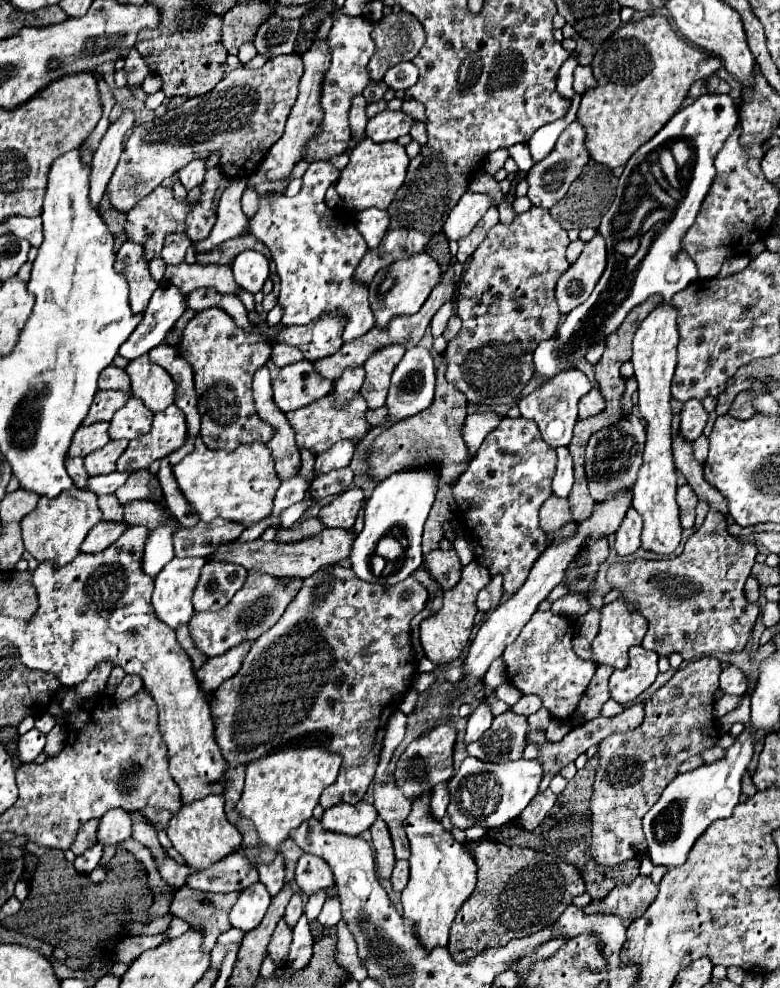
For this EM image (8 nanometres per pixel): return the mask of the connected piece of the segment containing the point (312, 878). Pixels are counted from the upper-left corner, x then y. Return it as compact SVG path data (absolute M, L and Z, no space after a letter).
M304 853L298 859L294 873L296 873L294 881L306 895L312 895L318 889L328 889L334 885L334 877L332 877L328 863L316 855L310 855L310 853Z

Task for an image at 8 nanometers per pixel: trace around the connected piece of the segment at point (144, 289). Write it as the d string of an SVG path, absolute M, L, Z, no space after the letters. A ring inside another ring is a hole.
M126 241L116 253L116 271L120 271L130 287L132 313L142 313L158 283L148 273L148 261L142 259L142 245Z

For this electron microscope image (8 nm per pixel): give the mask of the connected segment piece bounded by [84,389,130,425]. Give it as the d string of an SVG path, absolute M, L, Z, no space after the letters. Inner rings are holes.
M98 391L94 395L92 407L84 419L84 425L96 423L96 421L110 421L114 411L118 411L120 407L124 407L126 399L130 397L130 393L126 391Z

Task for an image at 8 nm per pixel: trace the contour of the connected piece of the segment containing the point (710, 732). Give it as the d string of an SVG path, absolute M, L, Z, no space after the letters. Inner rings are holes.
M716 657L690 661L644 701L646 715L640 727L614 733L598 743L600 765L590 799L590 851L596 863L618 865L646 853L646 839L640 825L642 817L658 801L664 787L678 775L678 765L718 741L712 705L720 671L722 667Z

